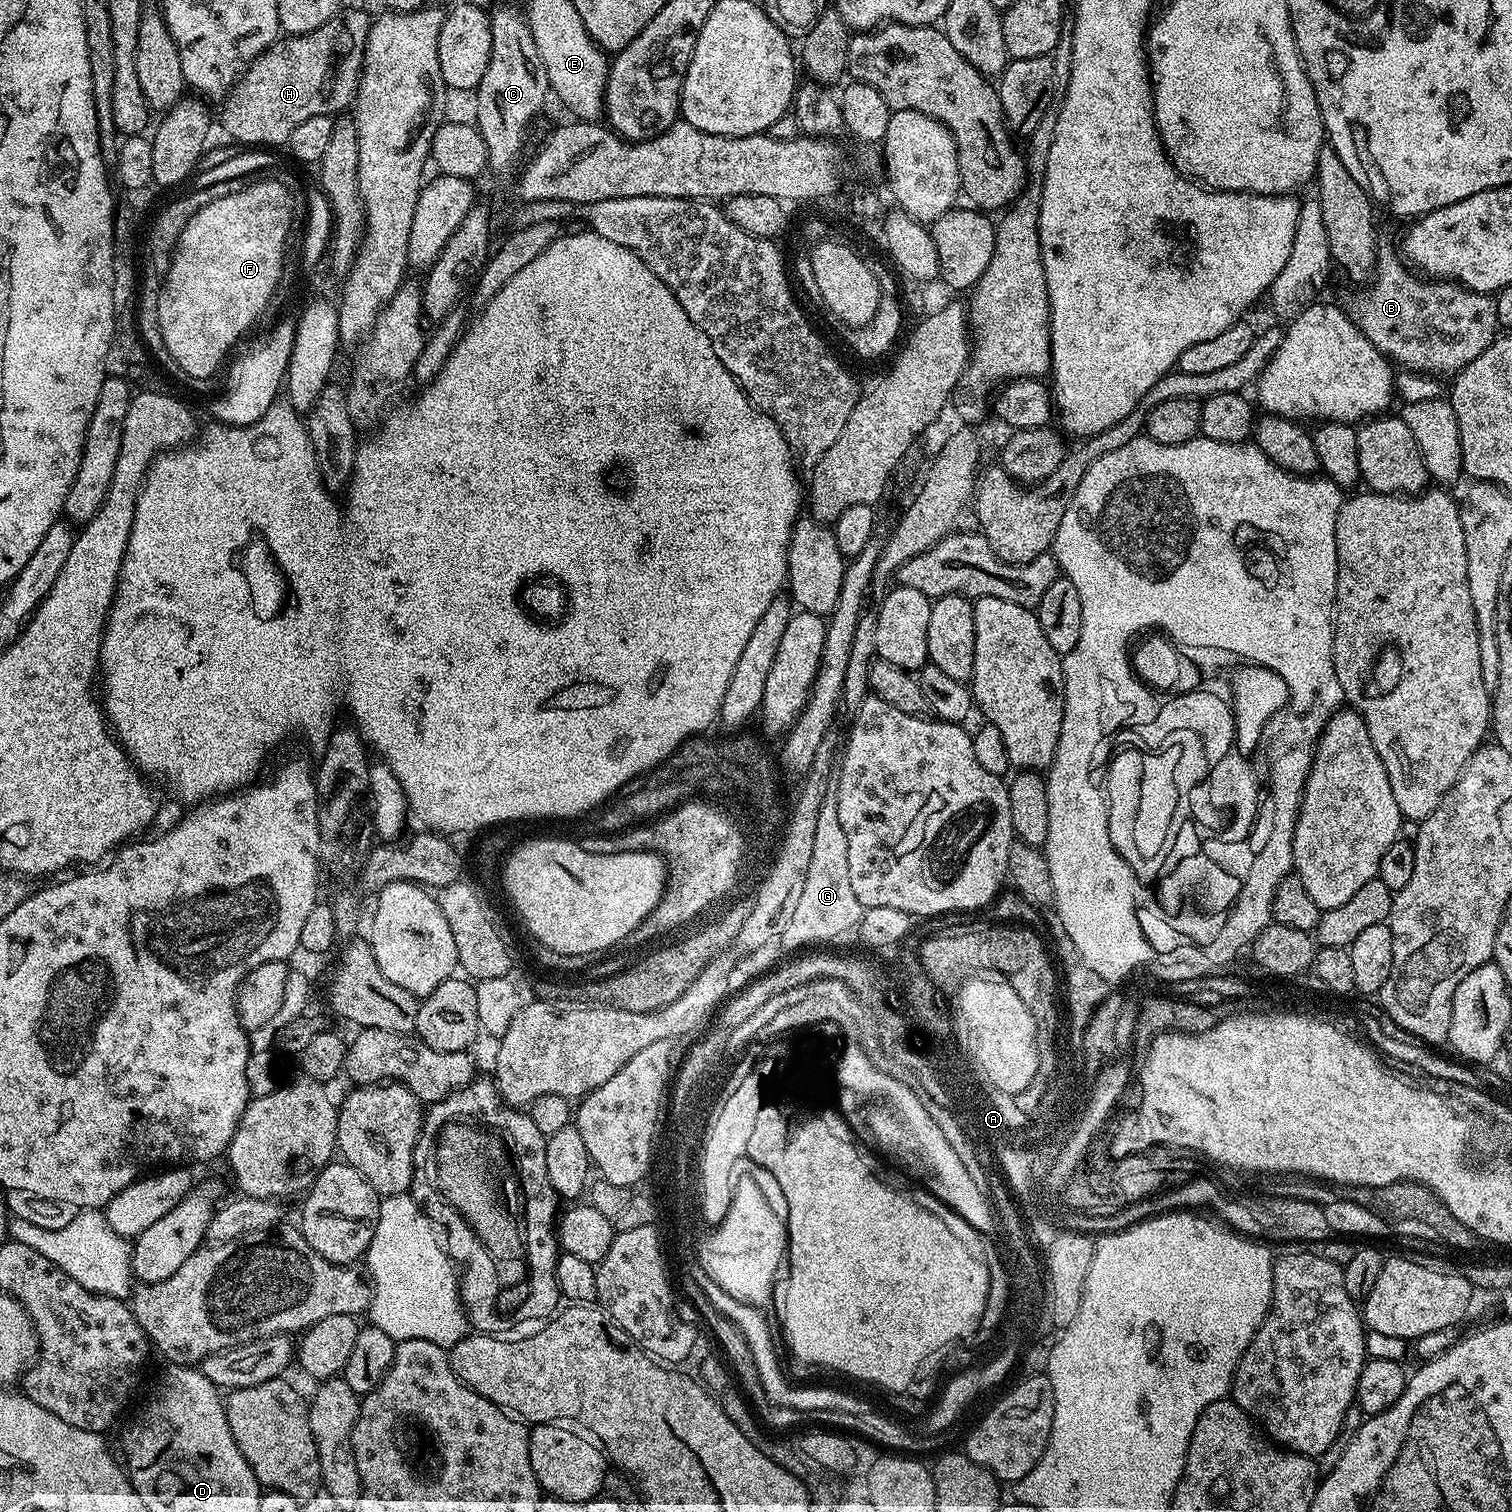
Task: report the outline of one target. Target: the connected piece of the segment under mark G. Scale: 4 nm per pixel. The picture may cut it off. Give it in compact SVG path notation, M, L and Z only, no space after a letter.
M829 782L824 802L816 820L814 846L810 854L810 865L806 872L802 895L790 916L790 922L781 929L778 942L786 950L794 950L804 944L828 942L850 931L864 915L864 909L854 890L851 889L849 862L847 861L846 834L838 819L837 782Z

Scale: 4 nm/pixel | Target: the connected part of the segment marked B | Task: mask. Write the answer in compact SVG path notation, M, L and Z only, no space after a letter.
M1381 251L1374 279L1367 285L1368 292L1353 298L1346 304L1348 317L1370 338L1373 346L1393 365L1404 370L1427 373L1431 377L1455 377L1466 365L1474 362L1482 350L1496 341L1498 325L1496 322L1496 301L1491 295L1471 292L1468 288L1451 280L1434 280L1417 274L1399 255Z

